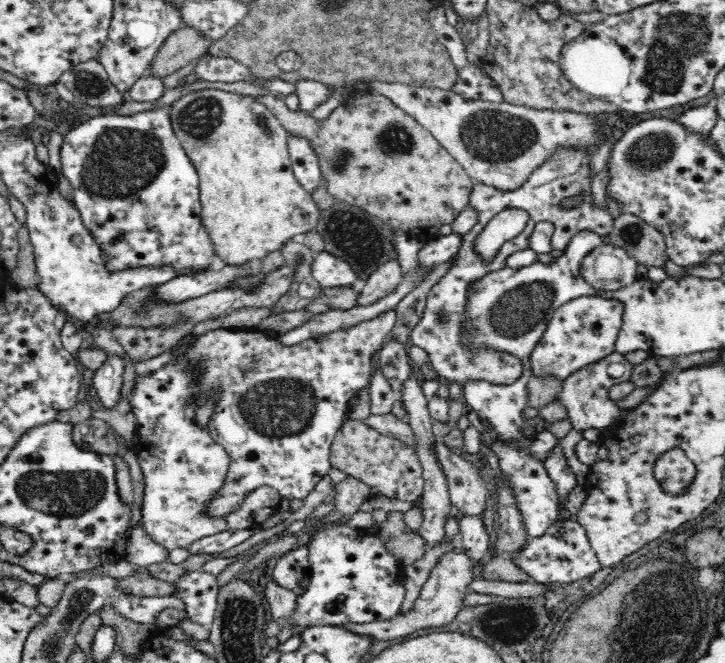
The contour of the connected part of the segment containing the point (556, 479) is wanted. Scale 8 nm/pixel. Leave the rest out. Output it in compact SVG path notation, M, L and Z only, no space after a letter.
M559 441L556 442L556 446L548 452L546 460L543 462L543 465L546 467L549 477L552 479L552 482L556 485L558 497L560 497L560 509L564 509L564 502L568 497L568 494L578 486L578 479L570 466L566 463L562 449L559 447Z

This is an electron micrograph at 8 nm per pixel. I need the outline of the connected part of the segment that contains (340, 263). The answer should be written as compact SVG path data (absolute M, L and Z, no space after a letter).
M324 250L315 254L311 264L311 273L320 286L325 288L350 287L360 280L358 272L344 262L344 259Z

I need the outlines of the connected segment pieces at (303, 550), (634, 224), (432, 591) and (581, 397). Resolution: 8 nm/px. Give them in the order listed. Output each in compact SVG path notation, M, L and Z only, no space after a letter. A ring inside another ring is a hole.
M307 544L303 547L294 548L286 554L278 557L273 568L266 574L272 576L272 579L294 594L302 594L309 583L310 564L309 550Z
M622 213L615 218L613 229L606 236L610 244L623 248L648 269L652 266L664 269L669 259L663 234L634 214Z
M450 550L443 554L443 556L436 563L436 566L431 570L428 580L424 583L419 597L414 601L414 606L407 613L397 614L395 617L383 621L368 622L366 624L355 624L350 622L342 624L342 627L360 635L368 635L374 640L399 640L418 632L422 628L432 628L446 626L454 622L457 614L464 606L464 596L469 592L468 584L472 582L472 569L474 562L465 553L466 550Z
M616 351L608 354L600 363L589 364L588 367L568 376L562 386L562 392L558 394L558 403L562 403L570 418L572 429L583 432L590 428L600 431L608 431L613 425L624 418L624 409L621 409L610 398L612 386L631 380L633 364L626 360L623 354ZM612 364L622 364L622 376L608 376L608 367Z

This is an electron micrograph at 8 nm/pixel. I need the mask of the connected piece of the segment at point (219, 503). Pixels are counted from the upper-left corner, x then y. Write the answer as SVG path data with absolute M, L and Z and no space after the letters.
M395 309L387 310L385 313L379 314L376 318L366 320L366 322L360 322L358 326L352 326L348 330L338 330L338 332L330 332L318 336L318 338L308 338L300 342L300 344L294 344L294 346L284 346L279 343L278 336L272 334L266 334L264 332L228 332L228 329L218 329L206 332L206 334L200 334L195 338L194 344L188 345L181 353L178 353L179 362L183 362L189 370L197 370L199 374L199 394L192 400L196 403L198 408L205 400L210 398L219 398L216 401L216 408L214 408L214 414L212 414L212 421L209 423L207 430L212 438L216 439L216 442L220 443L228 455L230 455L230 462L228 462L228 472L226 472L226 478L224 478L224 486L220 488L217 496L210 502L206 503L206 513L212 515L212 517L219 517L239 507L239 504L246 500L246 493L258 488L259 486L268 485L276 489L278 493L288 501L303 500L307 498L308 494L314 490L314 486L329 474L331 469L330 462L330 450L332 441L338 430L343 426L347 412L349 410L349 403L352 398L358 396L360 390L366 388L370 382L371 376L371 362L373 354L376 350L380 349L383 344L383 339L392 330L394 323L396 322Z

